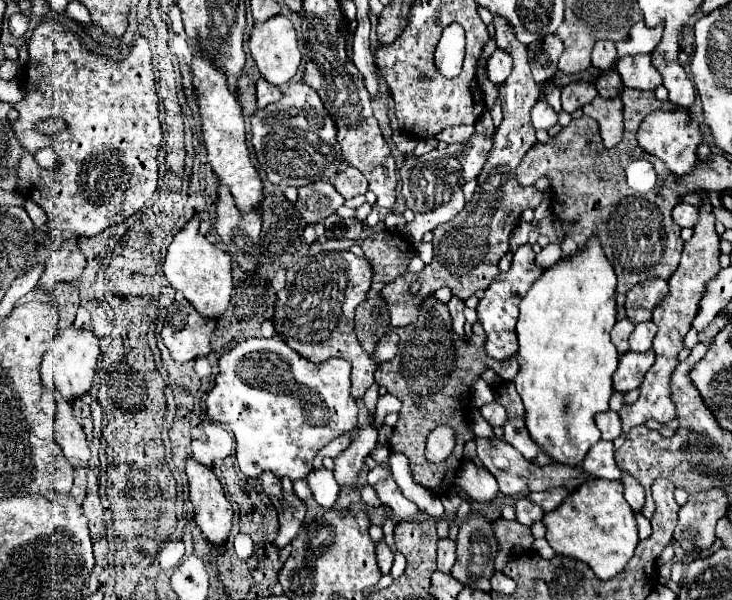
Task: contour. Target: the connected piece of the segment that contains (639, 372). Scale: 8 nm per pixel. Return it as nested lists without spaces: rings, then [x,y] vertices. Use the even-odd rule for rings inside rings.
[[[627,351],[619,357],[619,367],[613,373],[613,389],[619,393],[627,393],[631,389],[637,389],[645,377],[645,373],[651,369],[655,361],[655,353],[637,353]]]

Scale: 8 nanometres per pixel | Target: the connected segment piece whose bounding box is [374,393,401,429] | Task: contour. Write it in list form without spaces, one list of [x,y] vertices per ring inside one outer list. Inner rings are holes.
[[[383,395],[383,397],[379,397],[379,403],[377,403],[377,411],[375,411],[375,419],[374,424],[379,429],[384,422],[385,415],[389,415],[391,411],[393,413],[397,413],[401,409],[401,401],[397,399],[397,397],[393,397],[393,395]]]

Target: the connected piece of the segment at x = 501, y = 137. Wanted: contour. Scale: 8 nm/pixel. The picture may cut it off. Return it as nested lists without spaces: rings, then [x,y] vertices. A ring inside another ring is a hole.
[[[493,15],[495,25],[495,41],[499,49],[509,51],[513,57],[513,71],[507,81],[499,87],[501,91],[501,105],[503,105],[503,121],[497,127],[493,149],[487,157],[487,163],[477,179],[477,191],[469,203],[465,203],[463,211],[443,227],[433,231],[433,247],[435,257],[433,261],[419,273],[421,289],[417,293],[417,303],[427,297],[429,293],[437,291],[439,287],[451,287],[453,295],[467,299],[469,295],[479,289],[487,289],[489,283],[499,273],[499,259],[509,251],[509,235],[519,225],[519,217],[525,209],[535,209],[543,201],[543,193],[539,193],[533,185],[523,187],[515,177],[515,169],[521,163],[525,151],[537,143],[535,129],[531,127],[529,111],[537,103],[541,87],[531,79],[531,69],[527,65],[527,47],[519,43],[515,31],[507,23],[507,19]]]

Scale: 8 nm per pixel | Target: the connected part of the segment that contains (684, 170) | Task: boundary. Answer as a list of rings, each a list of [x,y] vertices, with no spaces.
[[[687,109],[653,111],[643,119],[637,131],[637,141],[647,153],[659,157],[671,173],[675,173],[677,177],[685,177],[697,167],[697,161],[699,161],[697,147],[703,143],[703,135],[701,135],[697,117]]]

